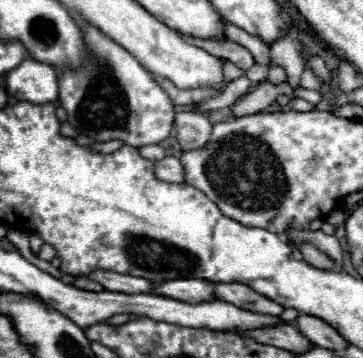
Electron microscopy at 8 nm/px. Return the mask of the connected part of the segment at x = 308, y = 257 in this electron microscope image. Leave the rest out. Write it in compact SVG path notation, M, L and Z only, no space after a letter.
M300 244L298 250L302 252L304 262L308 262L310 266L314 266L318 270L332 270L334 268L334 260L328 254L320 252L318 248L312 248L312 244Z

